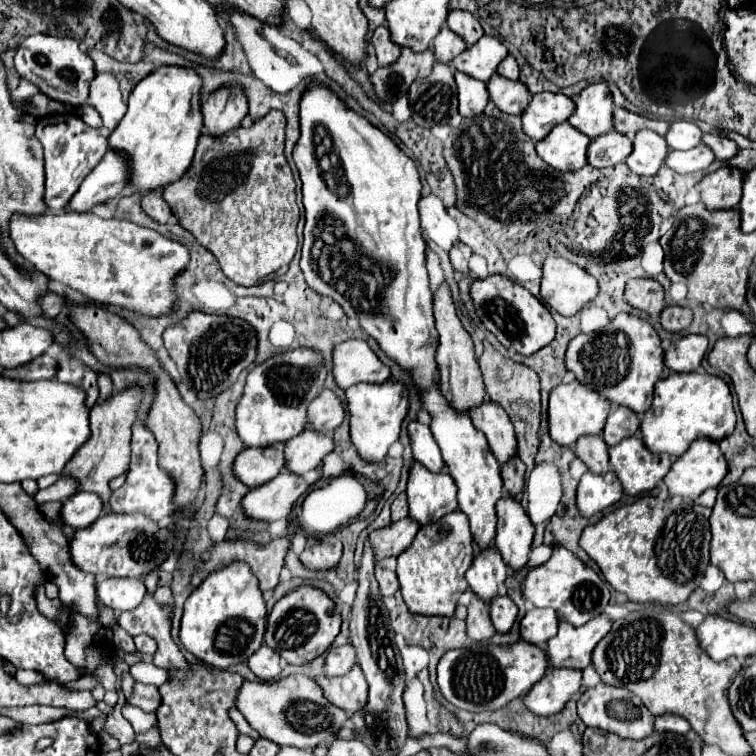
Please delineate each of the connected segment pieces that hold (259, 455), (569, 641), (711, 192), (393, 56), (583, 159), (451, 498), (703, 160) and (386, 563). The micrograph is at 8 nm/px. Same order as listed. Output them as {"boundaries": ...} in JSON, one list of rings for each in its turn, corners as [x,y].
{"boundaries":[[[[278,443],[276,447],[260,447],[260,451],[254,451],[254,447],[240,451],[232,465],[236,479],[254,489],[276,477],[284,465],[282,447],[284,443]]],[[[606,615],[574,627],[566,621],[558,625],[556,637],[546,643],[548,669],[578,669],[584,671],[590,665],[590,657],[598,641],[610,631],[612,623]]],[[[720,167],[702,177],[696,185],[702,203],[708,211],[714,209],[734,209],[740,201],[742,171],[736,167]]],[[[378,27],[374,31],[372,43],[374,43],[380,67],[388,67],[388,65],[392,65],[400,57],[402,49],[400,49],[400,45],[396,47],[396,43],[390,39],[390,31],[386,27]]],[[[570,123],[556,125],[550,135],[536,143],[538,155],[558,171],[578,171],[588,163],[588,135]]],[[[418,461],[408,471],[408,505],[410,517],[426,525],[458,509],[458,491],[450,475],[432,473]]],[[[700,143],[698,147],[688,151],[670,151],[670,155],[666,157],[666,165],[670,169],[676,169],[678,173],[692,173],[692,171],[708,169],[714,159],[716,157],[712,155],[712,149]]],[[[386,557],[386,559],[376,559],[374,563],[376,579],[380,583],[380,593],[394,595],[398,589],[398,577],[396,577],[396,557]]]]}

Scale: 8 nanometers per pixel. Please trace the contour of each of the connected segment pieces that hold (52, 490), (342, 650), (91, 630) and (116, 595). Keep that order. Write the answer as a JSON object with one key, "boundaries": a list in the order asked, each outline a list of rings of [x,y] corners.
{"boundaries":[[[[60,475],[58,481],[54,485],[50,485],[48,489],[40,489],[34,499],[36,503],[50,503],[50,501],[64,501],[68,499],[72,493],[78,491],[78,481],[72,475]]],[[[342,645],[342,647],[332,647],[328,651],[324,669],[326,669],[328,677],[342,677],[352,669],[354,663],[356,663],[354,647],[352,645]]],[[[72,613],[72,629],[66,633],[66,659],[76,665],[78,669],[84,669],[86,655],[84,647],[92,641],[92,635],[100,629],[98,623],[92,623],[90,619],[84,619],[78,613]]],[[[132,577],[106,579],[102,583],[96,583],[98,599],[106,607],[112,607],[114,611],[126,611],[136,607],[136,603],[140,603],[140,599],[144,597],[144,591],[146,591],[144,583]]]]}

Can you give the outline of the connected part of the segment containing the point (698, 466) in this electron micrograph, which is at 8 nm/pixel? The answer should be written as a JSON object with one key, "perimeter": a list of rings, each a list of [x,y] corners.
{"perimeter":[[[698,439],[674,461],[672,469],[664,477],[664,485],[668,487],[670,497],[680,495],[686,499],[696,499],[706,489],[718,487],[726,473],[728,465],[718,443]]]}

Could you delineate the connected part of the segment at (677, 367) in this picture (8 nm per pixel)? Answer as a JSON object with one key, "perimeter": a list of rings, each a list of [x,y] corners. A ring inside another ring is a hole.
{"perimeter":[[[684,335],[664,351],[664,365],[676,373],[696,371],[708,349],[708,339],[702,335]]]}

